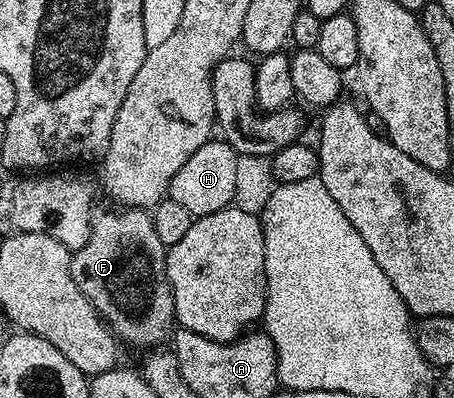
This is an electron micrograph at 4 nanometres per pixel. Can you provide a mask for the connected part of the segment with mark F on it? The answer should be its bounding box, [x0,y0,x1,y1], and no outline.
[70,206,176,349]

